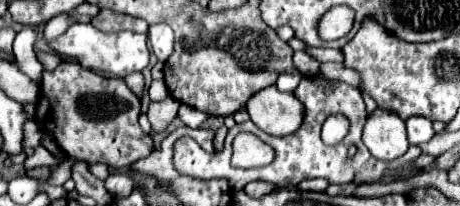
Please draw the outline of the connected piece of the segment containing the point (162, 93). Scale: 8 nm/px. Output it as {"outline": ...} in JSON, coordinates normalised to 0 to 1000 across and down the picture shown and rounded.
{"outline":[[[333,388],[328,427],[324,427],[324,476],[328,476],[333,495],[350,495],[350,485],[359,485],[363,466],[367,466],[367,447],[363,447],[359,398],[354,398],[354,388]]]}

